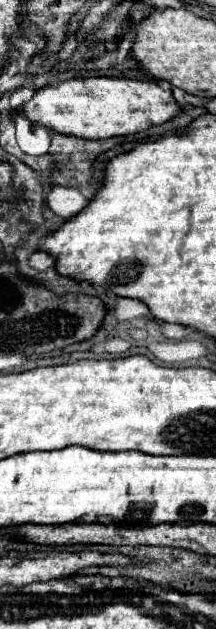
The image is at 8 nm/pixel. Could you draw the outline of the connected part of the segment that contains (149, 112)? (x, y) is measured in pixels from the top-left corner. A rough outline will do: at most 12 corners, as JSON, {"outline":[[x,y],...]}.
{"outline":[[95,76],[35,90],[17,112],[105,140],[181,108],[157,82]]}

